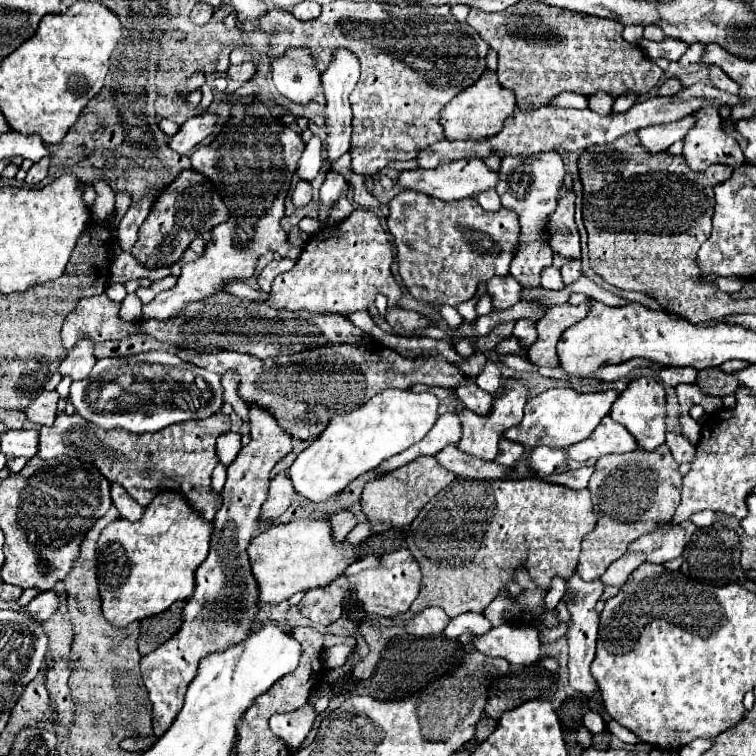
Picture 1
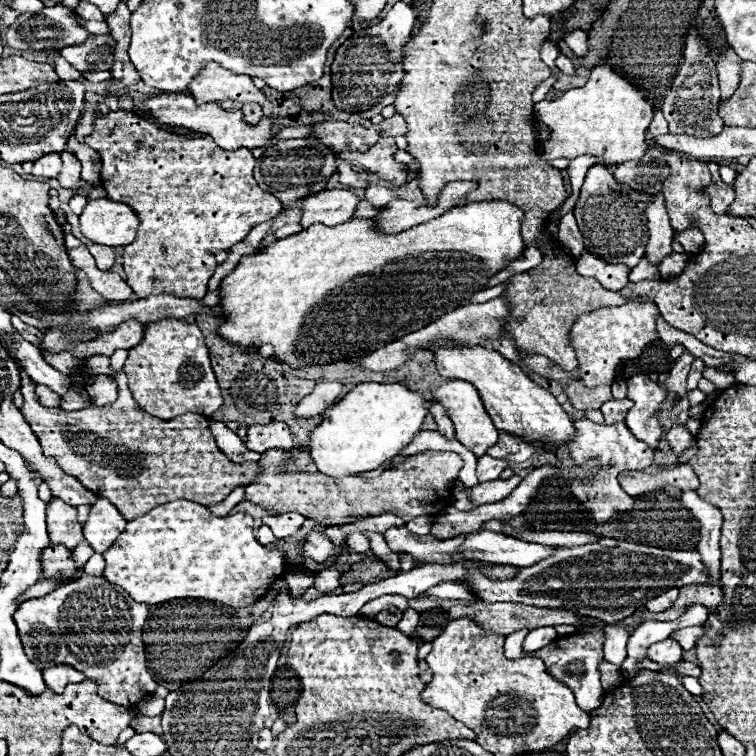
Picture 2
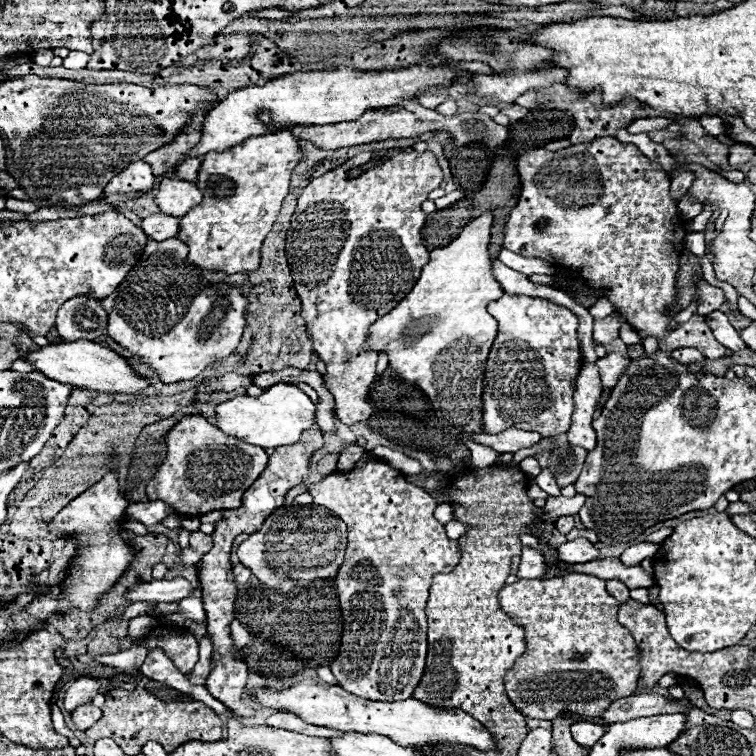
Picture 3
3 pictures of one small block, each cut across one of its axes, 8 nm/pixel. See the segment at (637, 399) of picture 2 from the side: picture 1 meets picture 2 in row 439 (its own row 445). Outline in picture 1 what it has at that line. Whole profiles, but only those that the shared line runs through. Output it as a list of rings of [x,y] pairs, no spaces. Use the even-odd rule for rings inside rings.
[[[640,376],[634,378],[628,388],[618,396],[616,404],[610,410],[610,416],[626,426],[626,430],[638,440],[640,450],[654,450],[664,442],[664,432],[666,432],[666,398],[664,398],[664,388],[660,382]]]

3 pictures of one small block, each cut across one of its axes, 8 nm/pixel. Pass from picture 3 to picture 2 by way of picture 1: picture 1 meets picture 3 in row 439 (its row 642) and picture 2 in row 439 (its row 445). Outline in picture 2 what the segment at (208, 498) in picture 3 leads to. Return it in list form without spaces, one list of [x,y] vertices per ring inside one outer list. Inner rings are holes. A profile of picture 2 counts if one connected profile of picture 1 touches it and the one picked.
[[[270,422],[250,426],[246,446],[254,452],[266,452],[270,448],[290,450],[294,444],[290,438],[290,428],[284,422]]]

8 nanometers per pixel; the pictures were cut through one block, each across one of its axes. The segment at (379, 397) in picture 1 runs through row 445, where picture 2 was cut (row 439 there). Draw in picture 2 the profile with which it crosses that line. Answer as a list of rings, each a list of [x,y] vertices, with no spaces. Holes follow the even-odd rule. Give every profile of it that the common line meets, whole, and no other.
[[[364,382],[352,388],[338,404],[324,412],[324,420],[310,432],[310,454],[322,474],[332,478],[360,476],[392,462],[422,432],[430,402],[422,392],[410,390],[400,382]]]

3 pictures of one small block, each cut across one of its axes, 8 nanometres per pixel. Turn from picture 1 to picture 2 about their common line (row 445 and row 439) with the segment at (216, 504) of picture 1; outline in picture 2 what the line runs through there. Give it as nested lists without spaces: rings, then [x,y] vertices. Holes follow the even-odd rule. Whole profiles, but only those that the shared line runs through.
[[[92,356],[88,360],[88,366],[90,366],[90,372],[104,372],[106,376],[112,376],[112,379],[116,381],[118,400],[114,404],[84,408],[84,418],[80,418],[80,424],[78,424],[78,418],[70,418],[70,412],[66,412],[62,408],[44,408],[38,402],[36,384],[30,380],[30,376],[26,372],[20,372],[22,374],[20,392],[24,394],[22,414],[26,416],[34,434],[38,436],[44,454],[54,458],[54,462],[66,474],[80,480],[88,490],[92,490],[100,498],[108,498],[124,514],[126,520],[134,520],[134,518],[150,512],[152,508],[156,508],[160,504],[166,504],[170,500],[180,500],[180,498],[198,502],[202,506],[218,504],[236,486],[240,486],[240,484],[248,486],[258,476],[260,468],[256,462],[234,464],[220,452],[220,448],[216,446],[216,440],[208,428],[210,420],[206,416],[194,414],[194,412],[182,414],[182,416],[172,418],[172,420],[162,420],[162,418],[150,416],[138,404],[134,404],[134,398],[128,390],[126,374],[114,372],[110,368],[108,356]]]

